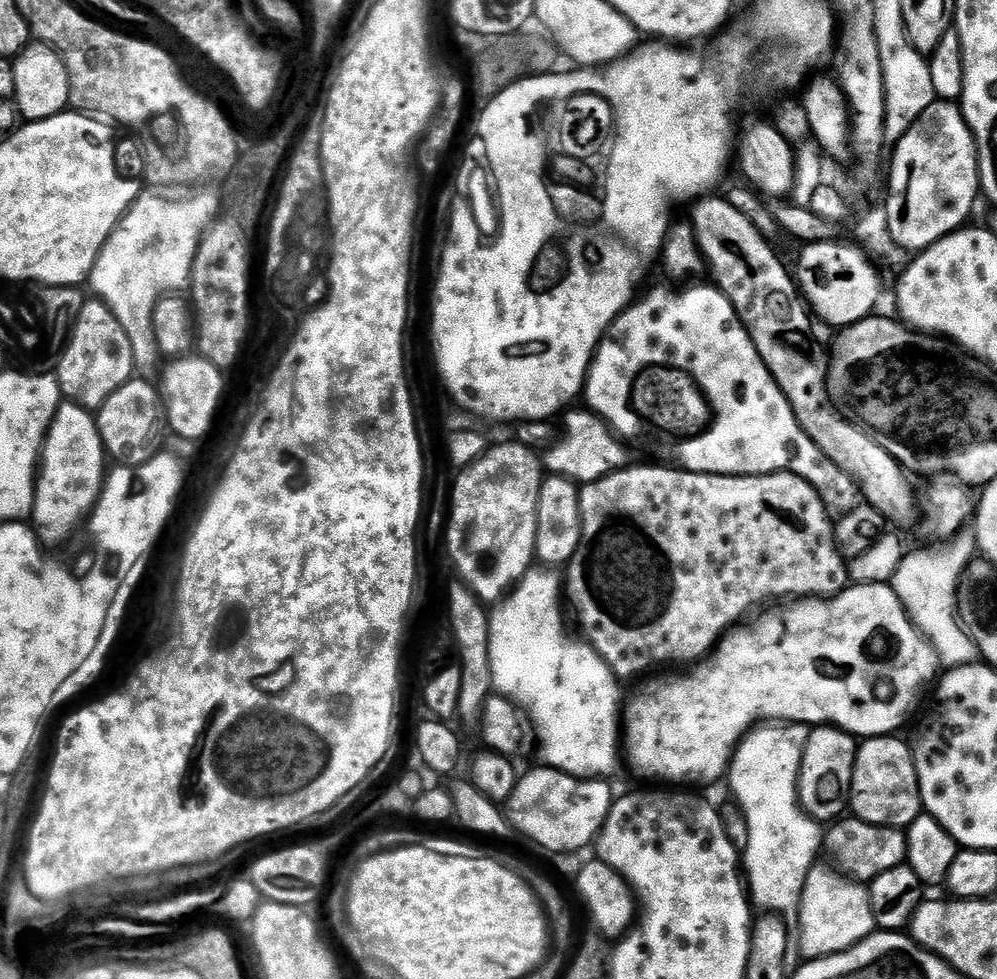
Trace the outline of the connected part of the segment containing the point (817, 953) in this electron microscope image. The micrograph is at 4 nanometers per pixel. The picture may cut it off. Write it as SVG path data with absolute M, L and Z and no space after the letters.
M813 866L813 868L810 870L810 874L808 875L808 886L804 889L802 907L798 912L798 917L800 916L801 922L804 923L804 948L806 951L808 951L808 954L806 954L808 960L821 960L824 956L833 956L839 952L850 950L856 944L861 944L861 942L867 938L867 936L871 936L873 932L877 931L876 919L874 918L874 910L872 909L872 899L868 893L868 888L865 887L863 883L849 880L846 876L841 876L840 873L831 866L825 866L825 868L820 867L821 866Z

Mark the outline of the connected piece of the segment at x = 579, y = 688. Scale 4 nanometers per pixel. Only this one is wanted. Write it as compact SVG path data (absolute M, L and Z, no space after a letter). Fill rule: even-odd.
M530 570L524 579L512 590L511 594L491 613L491 628L489 630L489 654L492 662L494 688L501 697L507 697L517 705L523 706L530 713L535 727L540 727L544 735L544 760L543 763L550 768L556 768L581 780L598 780L601 778L612 778L616 767L622 760L622 712L620 716L620 688L621 681L617 680L612 668L605 660L593 650L591 644L583 639L571 640L568 632L564 629L564 616L560 613L560 588L562 592L562 580L556 577L557 573L552 570Z

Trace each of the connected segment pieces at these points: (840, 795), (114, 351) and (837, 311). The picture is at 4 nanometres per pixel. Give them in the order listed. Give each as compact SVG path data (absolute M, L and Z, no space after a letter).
M831 726L815 727L810 733L807 750L800 767L800 802L805 813L822 824L835 822L849 811L854 786L854 762L857 737Z
M99 298L85 299L76 325L66 341L66 347L54 368L60 381L60 391L71 403L80 404L89 410L98 410L136 372L134 346L122 330L122 322Z
M827 239L805 243L801 248L804 249L800 252L800 265L794 268L794 276L805 301L819 319L821 316L826 323L845 328L868 319L877 311L882 280L876 264L859 245Z

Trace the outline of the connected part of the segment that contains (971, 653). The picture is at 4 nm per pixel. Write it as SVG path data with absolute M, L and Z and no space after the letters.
M972 530L961 531L957 539L943 547L944 550L938 550L936 548L939 547L936 546L928 548L920 548L917 552L909 551L904 555L894 578L890 581L892 589L904 603L904 609L913 624L935 644L937 654L948 668L977 663L981 653L975 635L968 633L967 636L959 618L956 617L956 595L960 592L960 579L963 578L972 555L975 557L978 552L976 533Z

